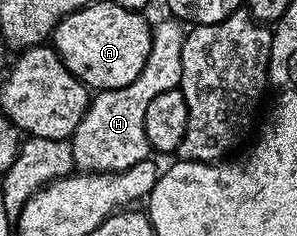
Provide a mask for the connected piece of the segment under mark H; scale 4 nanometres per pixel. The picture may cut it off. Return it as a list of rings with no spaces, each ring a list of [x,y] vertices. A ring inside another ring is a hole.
[[[177,20],[170,22],[154,22],[150,35],[152,36],[152,48],[148,54],[148,60],[136,80],[124,88],[115,90],[99,90],[90,99],[90,106],[86,114],[80,120],[76,132],[69,139],[70,147],[74,153],[74,164],[79,171],[93,172],[95,174],[115,174],[121,170],[132,168],[134,164],[140,164],[146,158],[151,157],[152,149],[148,136],[145,134],[145,113],[148,104],[162,92],[169,89],[179,89],[182,85],[182,49],[187,31],[183,23]]]

